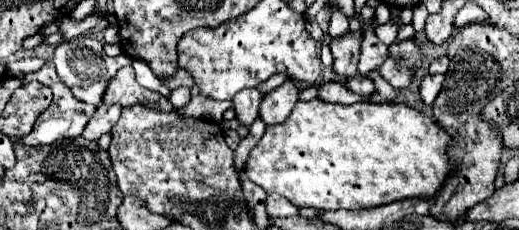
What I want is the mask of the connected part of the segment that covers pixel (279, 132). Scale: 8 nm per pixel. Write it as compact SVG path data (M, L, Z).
M314 98L310 102L300 100L294 106L294 112L282 122L282 124L274 124L274 126L266 126L266 132L262 136L262 140L252 148L248 162L246 162L246 174L248 178L262 186L266 190L266 194L280 194L284 198L288 198L292 204L300 206L300 208L318 208L318 210L358 210L358 208L370 208L370 206L380 206L380 204L388 204L394 200L404 200L404 198L432 198L436 196L436 192L440 190L442 182L448 176L448 156L446 156L446 144L448 144L450 136L438 128L438 124L430 118L430 116L422 116L418 110L408 108L404 104L374 104L374 102L358 102L358 104L332 104L326 102L322 98Z

